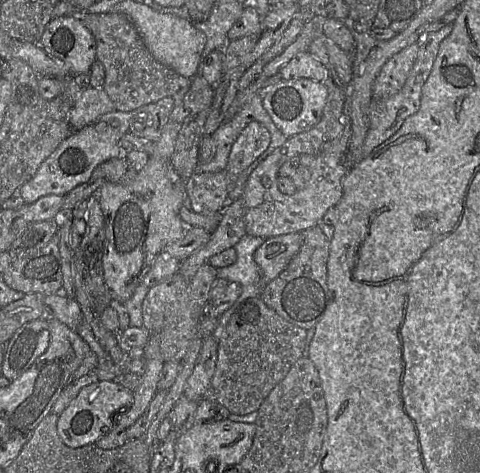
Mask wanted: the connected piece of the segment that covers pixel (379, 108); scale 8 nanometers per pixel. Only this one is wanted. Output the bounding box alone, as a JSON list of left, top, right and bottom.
[363,24,453,157]

